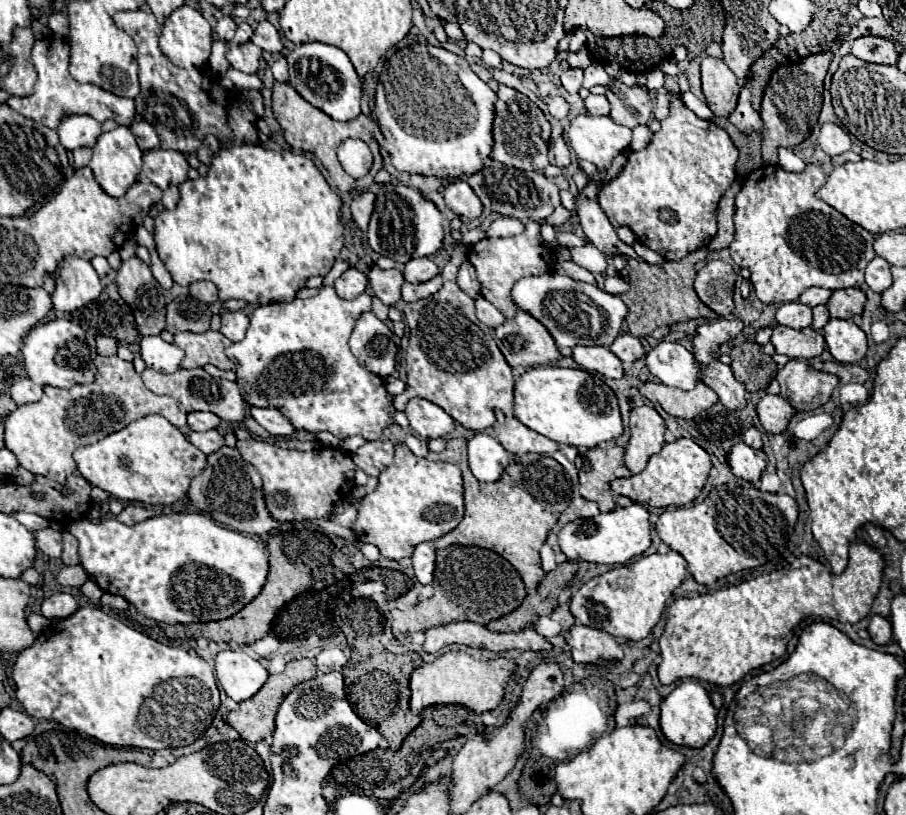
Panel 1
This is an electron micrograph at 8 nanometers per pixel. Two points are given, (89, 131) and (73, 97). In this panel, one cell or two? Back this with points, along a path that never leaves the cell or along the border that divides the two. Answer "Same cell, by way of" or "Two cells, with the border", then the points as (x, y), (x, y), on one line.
Two cells, with the border (56, 129), (61, 120), (73, 114), (92, 116), (101, 123)

